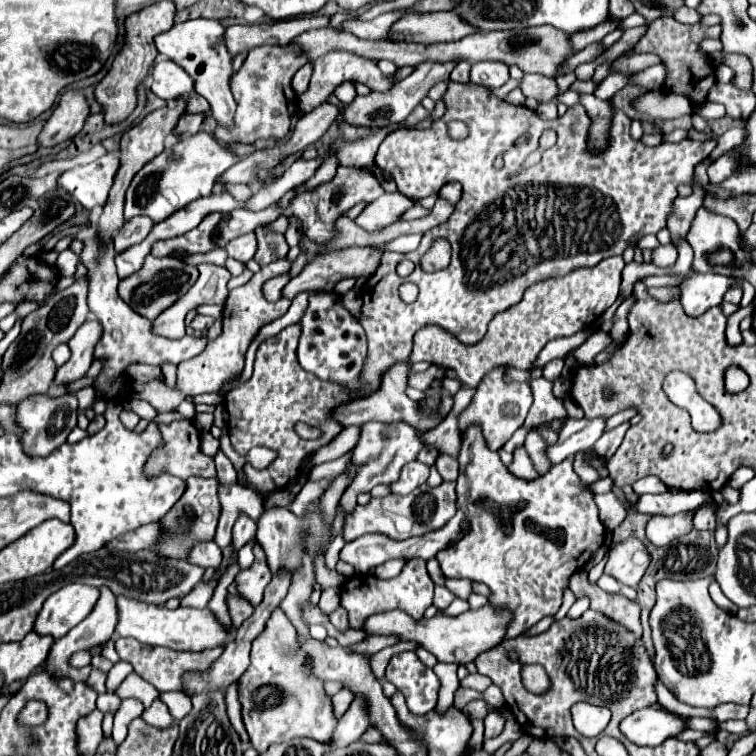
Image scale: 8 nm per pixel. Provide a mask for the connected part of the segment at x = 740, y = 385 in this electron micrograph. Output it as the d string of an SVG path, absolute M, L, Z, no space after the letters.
M727 368L727 372L725 372L725 388L729 390L729 392L741 392L741 390L745 390L749 386L749 376L747 376L747 372L743 372L741 368Z

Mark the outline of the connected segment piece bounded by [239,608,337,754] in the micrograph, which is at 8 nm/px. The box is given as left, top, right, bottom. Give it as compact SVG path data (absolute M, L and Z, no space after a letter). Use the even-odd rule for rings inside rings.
M281 608L273 610L265 630L255 638L251 646L251 666L239 682L243 722L257 752L261 754L271 744L289 742L293 738L311 738L323 746L331 744L331 736L337 726L331 698L327 702L323 680L315 678L311 670L307 670L307 654L301 650L295 626L291 626ZM273 690L283 690L283 698L273 698Z

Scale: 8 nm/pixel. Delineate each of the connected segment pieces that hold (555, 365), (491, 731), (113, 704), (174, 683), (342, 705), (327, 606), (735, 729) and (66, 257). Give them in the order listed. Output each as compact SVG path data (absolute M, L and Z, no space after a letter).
M551 360L551 362L545 364L545 368L543 368L543 376L545 376L547 380L555 380L555 378L561 376L563 366L565 366L563 360Z
M493 710L485 718L485 738L495 738L503 732L505 726L505 716L501 710Z
M101 694L99 698L97 698L97 708L105 714L105 712L111 712L111 714L115 714L117 710L119 710L119 704L121 704L121 700L115 696L115 694Z
M117 638L117 652L121 660L133 664L135 672L153 684L157 690L183 690L183 674L185 672L205 672L211 668L211 664L223 654L223 648L211 648L211 650L201 650L201 652L177 652L161 646L147 646L137 642L135 638Z
M345 688L345 690L341 690L341 692L337 692L335 696L333 696L333 706L335 706L335 714L339 714L339 718L345 714L345 710L349 708L349 704L351 704L351 690L349 688Z
M325 588L317 606L325 616L331 616L339 606L339 588Z
M743 720L719 722L719 728L721 728L721 730L727 730L727 732L733 732L733 734L747 734L747 732L749 732L749 728L747 728L747 722L743 722Z
M63 250L57 258L57 268L59 268L61 276L73 276L77 262L79 262L79 256L73 250Z

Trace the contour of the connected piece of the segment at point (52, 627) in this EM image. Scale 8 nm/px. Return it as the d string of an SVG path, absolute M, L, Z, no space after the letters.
M67 584L47 598L39 618L35 620L35 632L51 634L53 638L65 636L93 610L99 600L99 588L85 584Z

